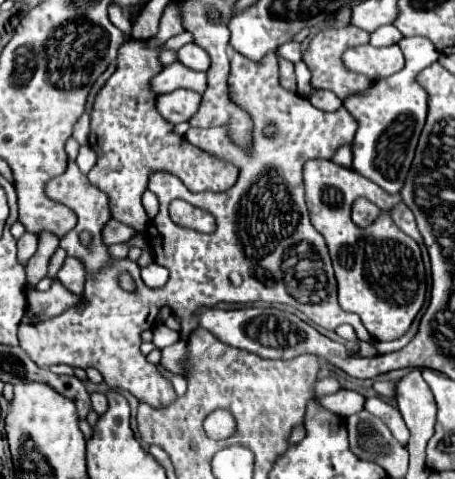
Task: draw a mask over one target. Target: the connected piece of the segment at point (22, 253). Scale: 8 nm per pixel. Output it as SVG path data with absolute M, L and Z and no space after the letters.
M25 232L19 240L17 240L17 248L19 248L19 260L23 264L27 264L27 260L31 258L31 254L37 250L37 236L31 232Z

